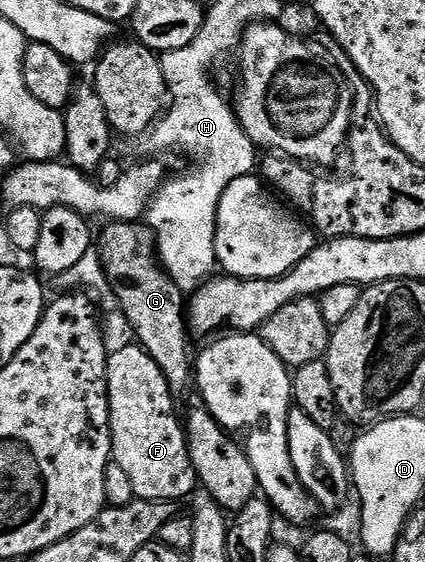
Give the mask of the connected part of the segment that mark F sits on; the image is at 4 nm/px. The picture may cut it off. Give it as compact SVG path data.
M130 342L126 348L112 349L107 362L107 390L109 391L109 429L113 443L112 463L120 466L131 481L131 490L138 500L163 500L178 502L194 495L199 481L197 471L189 457L189 441L185 438L185 430L179 419L179 412L173 409L175 397L167 386L167 378L163 378L163 370L155 366L155 362L136 342Z

